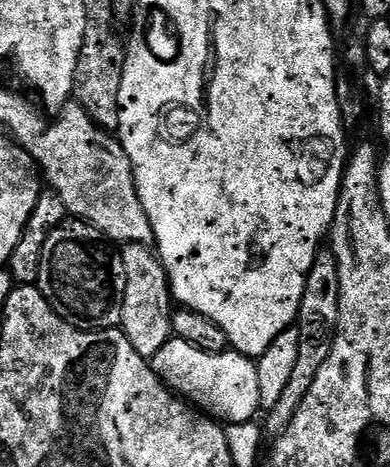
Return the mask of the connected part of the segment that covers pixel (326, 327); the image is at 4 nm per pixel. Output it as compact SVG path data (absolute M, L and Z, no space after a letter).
M322 247L315 254L315 262L307 274L307 282L303 286L303 298L299 302L299 314L295 327L299 330L299 355L295 361L295 370L279 402L268 409L264 435L269 438L280 436L287 428L291 418L295 416L303 398L307 398L307 390L311 390L311 382L315 382L315 374L319 374L323 362L327 362L327 354L331 354L331 346L335 342L335 334L339 326L339 262L335 262L332 247Z

